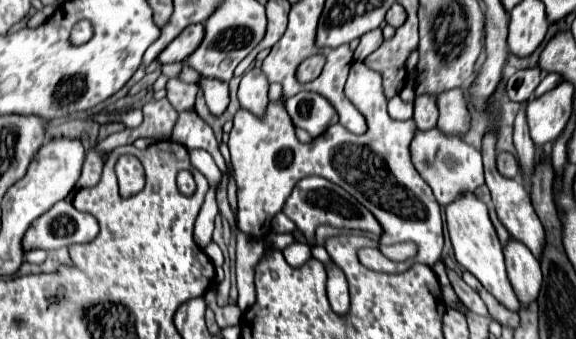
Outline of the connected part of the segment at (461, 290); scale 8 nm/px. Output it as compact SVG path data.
M447 267L447 277L449 277L451 287L455 289L457 297L461 299L461 303L467 307L467 311L477 313L477 315L487 315L487 307L485 307L485 303L481 301L481 297L477 295L477 291L473 291L473 289L461 279L459 273L455 273L453 269Z

